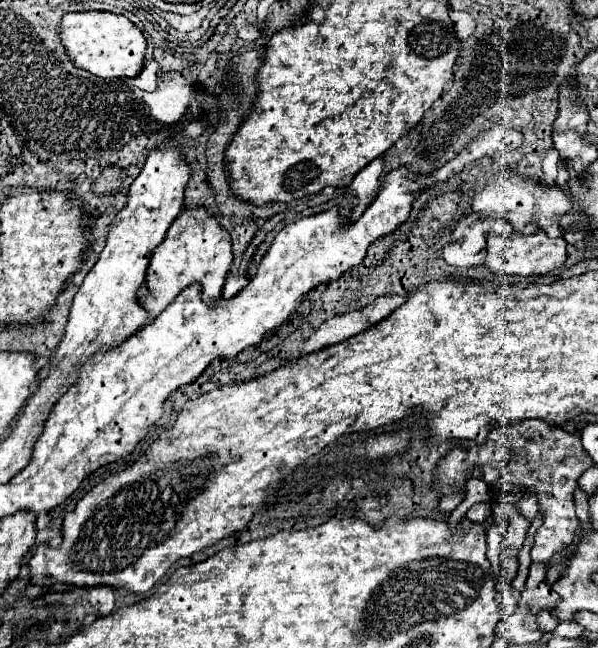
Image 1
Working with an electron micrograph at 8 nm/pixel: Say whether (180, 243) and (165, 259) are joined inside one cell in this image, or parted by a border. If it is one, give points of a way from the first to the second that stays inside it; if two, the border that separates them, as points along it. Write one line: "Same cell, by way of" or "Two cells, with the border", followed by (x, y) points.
Same cell, by way of (167, 251)

